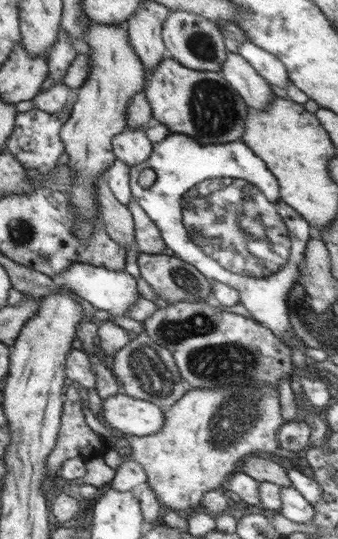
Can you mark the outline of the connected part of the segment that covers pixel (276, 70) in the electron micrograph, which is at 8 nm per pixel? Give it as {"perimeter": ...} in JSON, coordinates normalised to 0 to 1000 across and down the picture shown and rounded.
{"perimeter":[[[719,74],[707,82],[704,96],[751,130],[772,141],[790,154],[814,158],[834,165],[849,165],[858,147],[852,135],[837,121],[837,115],[820,104],[778,93],[743,74]]]}

